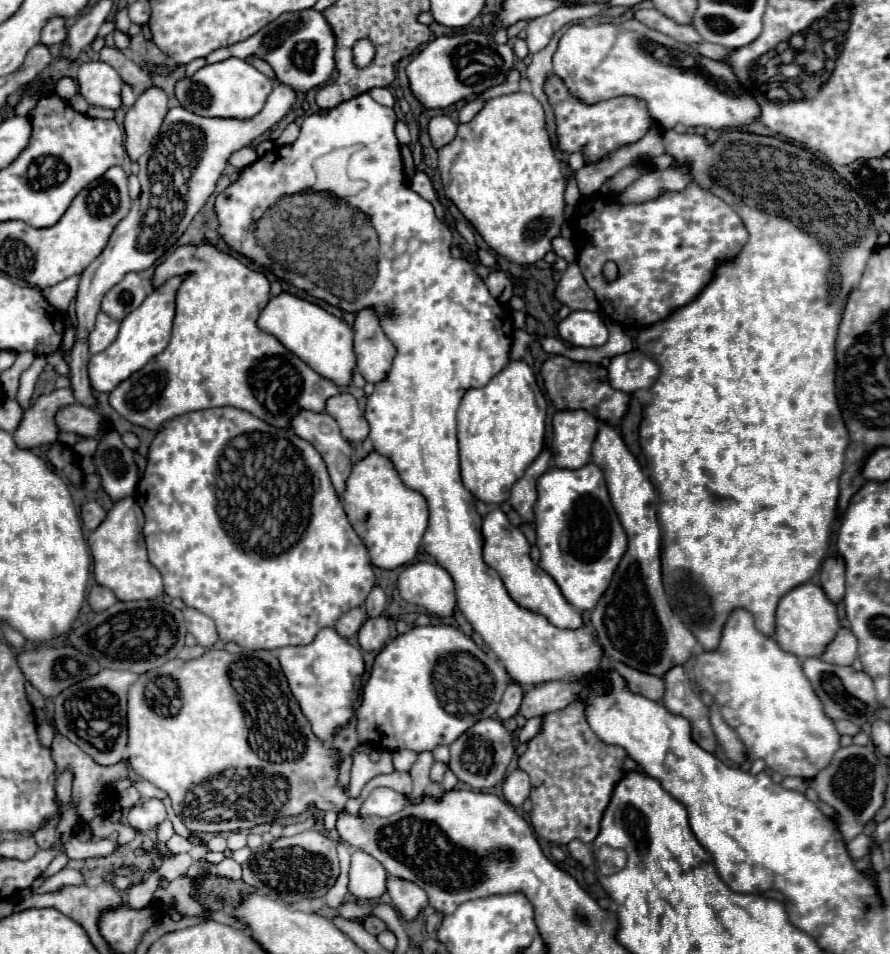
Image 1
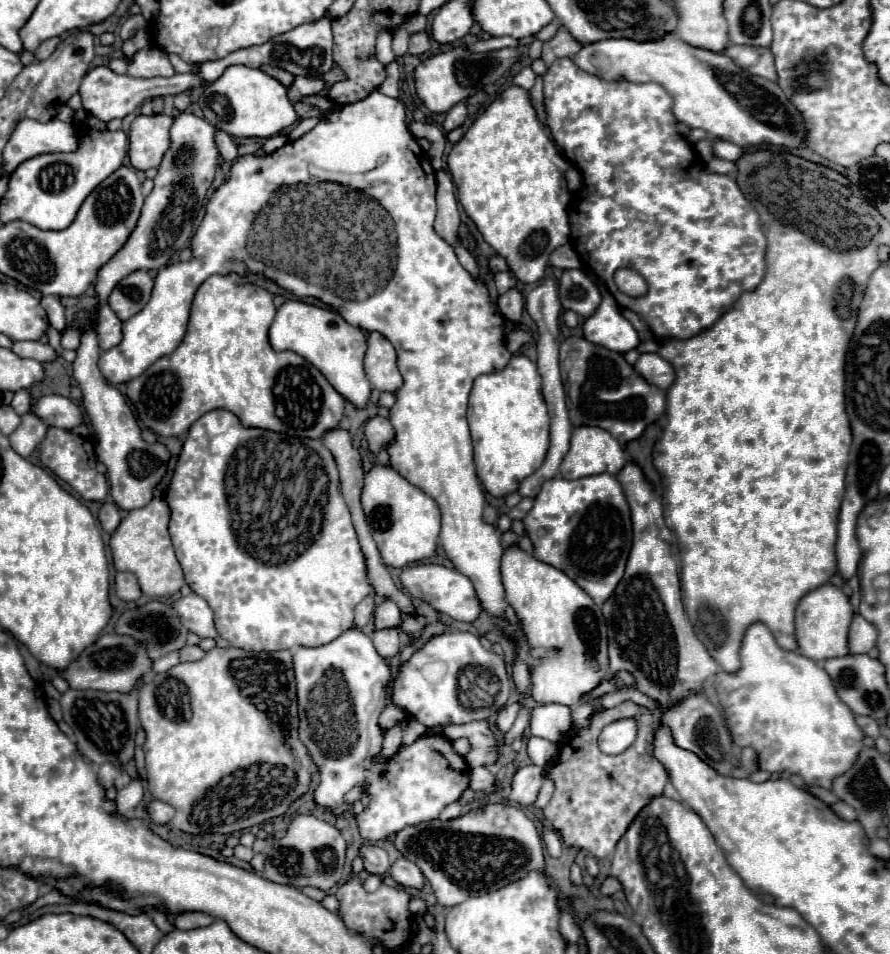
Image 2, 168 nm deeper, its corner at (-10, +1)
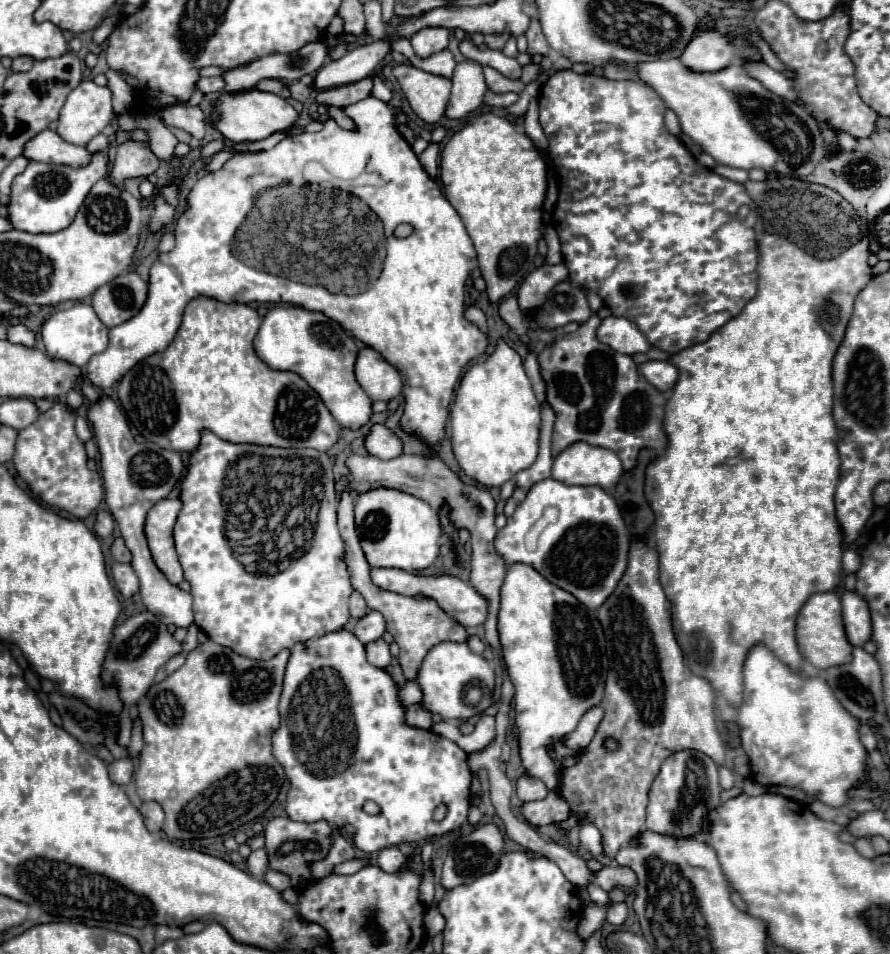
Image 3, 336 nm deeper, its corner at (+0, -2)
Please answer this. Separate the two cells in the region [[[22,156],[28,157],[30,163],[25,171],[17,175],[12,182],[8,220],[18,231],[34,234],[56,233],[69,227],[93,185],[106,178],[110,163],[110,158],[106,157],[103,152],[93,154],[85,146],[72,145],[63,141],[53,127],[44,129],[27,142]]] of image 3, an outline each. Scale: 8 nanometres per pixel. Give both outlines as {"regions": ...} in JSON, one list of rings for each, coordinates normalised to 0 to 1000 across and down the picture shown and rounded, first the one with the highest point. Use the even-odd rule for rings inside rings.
{"regions":[[[[56,133],[39,142],[28,151],[25,164],[36,169],[54,172],[78,173],[78,175],[96,175],[102,169],[102,158],[96,153],[81,152],[71,148],[63,139],[62,134]]],[[[116,159],[103,162],[100,172],[90,176],[34,168],[28,179],[19,183],[13,191],[9,213],[10,233],[20,242],[38,245],[63,244],[74,240],[84,231],[104,194],[119,187],[122,171],[124,166]]]]}

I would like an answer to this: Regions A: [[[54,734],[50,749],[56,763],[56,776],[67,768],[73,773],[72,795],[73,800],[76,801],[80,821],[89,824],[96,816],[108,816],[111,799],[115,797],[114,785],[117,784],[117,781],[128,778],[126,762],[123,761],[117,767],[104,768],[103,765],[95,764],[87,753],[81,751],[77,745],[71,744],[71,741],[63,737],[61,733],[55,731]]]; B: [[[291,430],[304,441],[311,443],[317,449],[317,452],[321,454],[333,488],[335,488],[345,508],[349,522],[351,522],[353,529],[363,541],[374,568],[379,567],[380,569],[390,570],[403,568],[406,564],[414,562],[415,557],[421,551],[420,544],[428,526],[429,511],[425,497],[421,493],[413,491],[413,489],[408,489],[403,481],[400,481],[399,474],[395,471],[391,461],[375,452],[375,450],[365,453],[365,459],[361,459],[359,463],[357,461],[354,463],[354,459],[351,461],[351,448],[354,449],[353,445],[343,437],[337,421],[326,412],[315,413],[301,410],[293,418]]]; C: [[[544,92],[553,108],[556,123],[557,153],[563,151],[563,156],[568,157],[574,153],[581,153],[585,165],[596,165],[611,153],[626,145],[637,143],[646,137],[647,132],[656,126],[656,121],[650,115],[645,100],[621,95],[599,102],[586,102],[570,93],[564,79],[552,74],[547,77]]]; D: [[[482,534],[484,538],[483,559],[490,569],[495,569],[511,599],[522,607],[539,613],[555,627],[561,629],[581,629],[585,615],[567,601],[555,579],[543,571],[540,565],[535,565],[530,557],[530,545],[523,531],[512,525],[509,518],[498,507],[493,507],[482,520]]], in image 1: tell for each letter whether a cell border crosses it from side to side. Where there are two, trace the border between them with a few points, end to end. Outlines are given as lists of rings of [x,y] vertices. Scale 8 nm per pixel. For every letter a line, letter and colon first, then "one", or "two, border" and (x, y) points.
A: one
B: two, border (354, 463), (345, 481), (345, 489), (339, 497)
C: one
D: one

